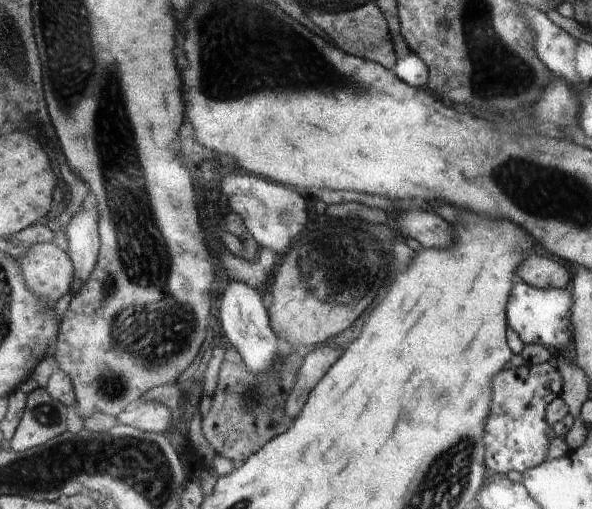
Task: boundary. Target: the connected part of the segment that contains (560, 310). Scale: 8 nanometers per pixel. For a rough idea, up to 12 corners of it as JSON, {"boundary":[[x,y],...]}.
{"boundary":[[515,278],[507,324],[524,345],[572,355],[567,289]]}

